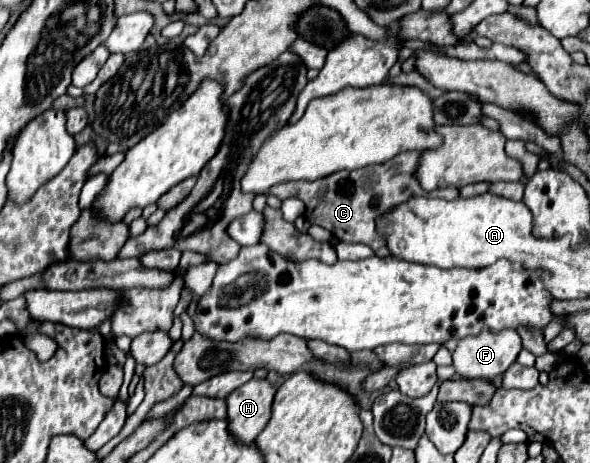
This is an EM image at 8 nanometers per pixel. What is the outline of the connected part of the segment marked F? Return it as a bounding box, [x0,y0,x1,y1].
[454,329,522,377]

